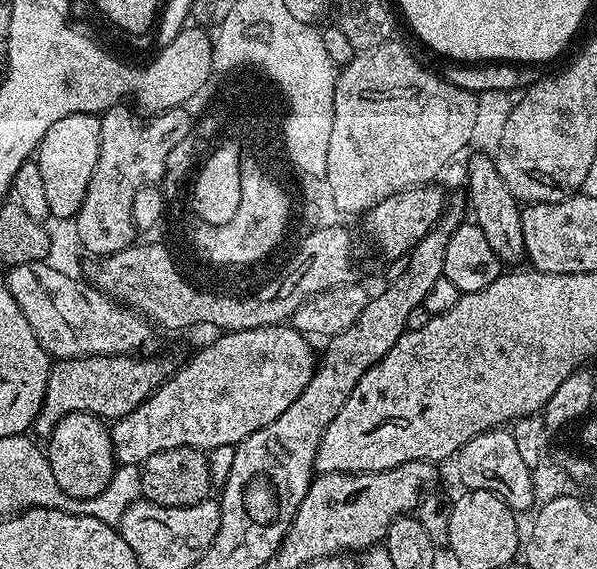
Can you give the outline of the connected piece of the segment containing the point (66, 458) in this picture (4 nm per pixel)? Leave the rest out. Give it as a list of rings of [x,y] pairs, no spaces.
[[[86,411],[65,415],[55,425],[47,439],[47,454],[51,473],[55,473],[55,481],[59,481],[59,489],[63,489],[67,497],[90,499],[107,489],[113,472],[119,466],[113,455],[109,432],[110,428],[98,416],[88,415]]]

